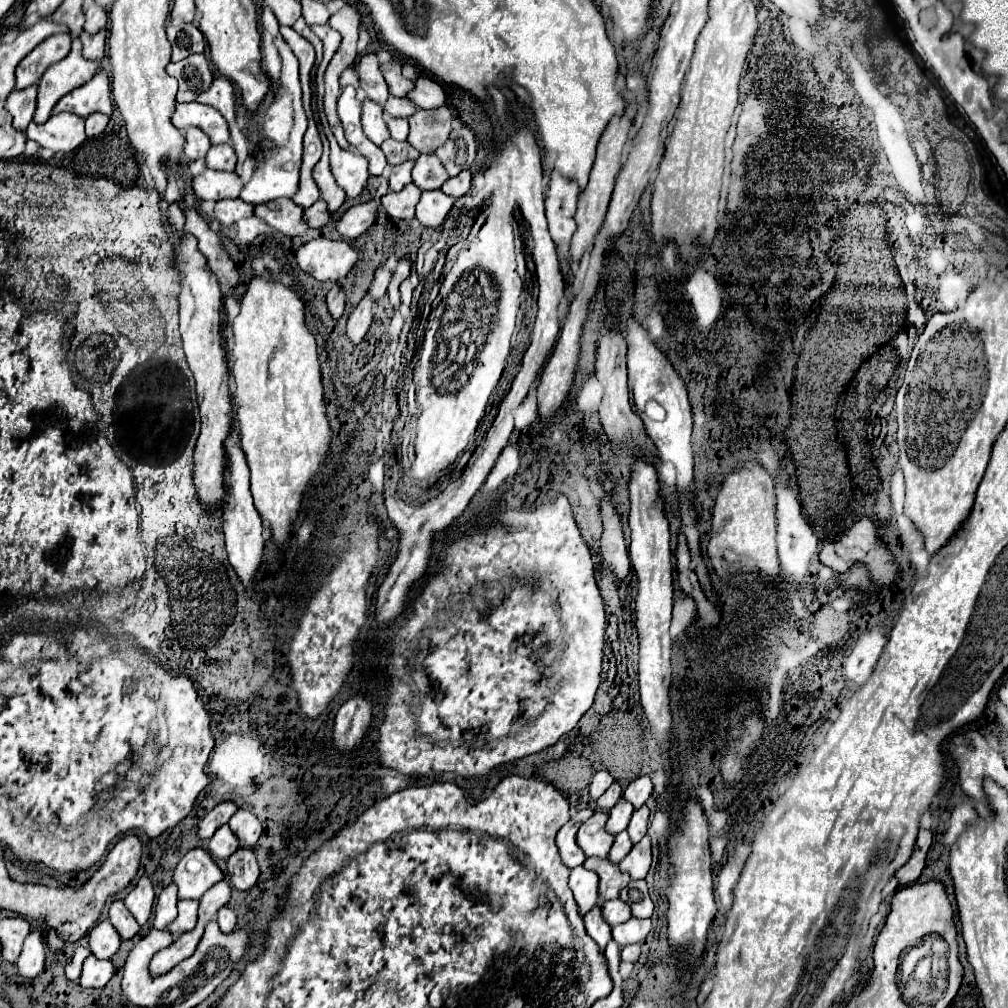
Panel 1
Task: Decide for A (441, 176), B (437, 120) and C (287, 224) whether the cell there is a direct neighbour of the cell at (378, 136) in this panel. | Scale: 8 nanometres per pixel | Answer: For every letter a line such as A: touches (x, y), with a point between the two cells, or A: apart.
A: apart
B: apart
C: apart

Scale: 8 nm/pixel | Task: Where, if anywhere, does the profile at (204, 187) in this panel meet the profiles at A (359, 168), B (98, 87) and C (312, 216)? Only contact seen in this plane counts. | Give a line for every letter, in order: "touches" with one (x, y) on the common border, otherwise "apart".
A: apart
B: apart
C: apart

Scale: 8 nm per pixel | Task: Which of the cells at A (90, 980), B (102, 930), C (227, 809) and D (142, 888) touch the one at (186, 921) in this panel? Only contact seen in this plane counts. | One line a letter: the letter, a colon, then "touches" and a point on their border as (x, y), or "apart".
A: apart
B: apart
C: apart
D: apart

